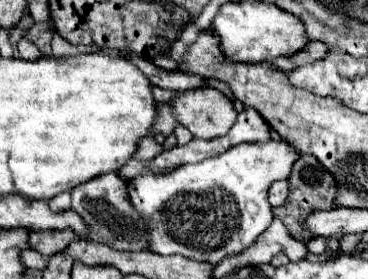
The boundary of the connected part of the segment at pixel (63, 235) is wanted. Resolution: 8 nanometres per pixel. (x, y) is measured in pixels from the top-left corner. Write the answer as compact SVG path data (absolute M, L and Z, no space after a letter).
M71 228L63 230L41 230L29 234L29 244L33 250L37 250L43 256L53 256L63 252L73 240L79 240L79 236Z

